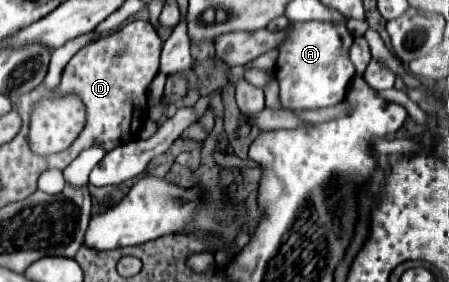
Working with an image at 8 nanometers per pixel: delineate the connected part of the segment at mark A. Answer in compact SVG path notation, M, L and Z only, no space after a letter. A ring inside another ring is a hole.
M320 20L290 24L288 32L290 38L282 44L280 54L286 54L290 74L276 74L280 84L280 104L288 110L314 110L340 104L346 96L348 82L354 76L354 66L348 58L348 50L354 42L353 34L344 24Z

